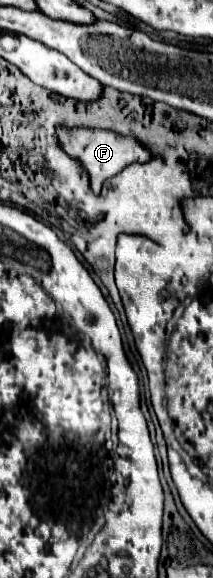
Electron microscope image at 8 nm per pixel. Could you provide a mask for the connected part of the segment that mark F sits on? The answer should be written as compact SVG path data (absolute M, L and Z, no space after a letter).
M57 128L59 132L59 142L63 146L63 150L67 154L71 154L73 158L81 160L85 170L89 172L91 176L91 188L93 192L99 192L101 190L101 184L119 174L127 164L133 164L133 162L147 162L151 158L149 150L137 142L135 138L131 136L119 136L111 130L87 130L87 128L71 128L71 130L65 130L65 128Z

